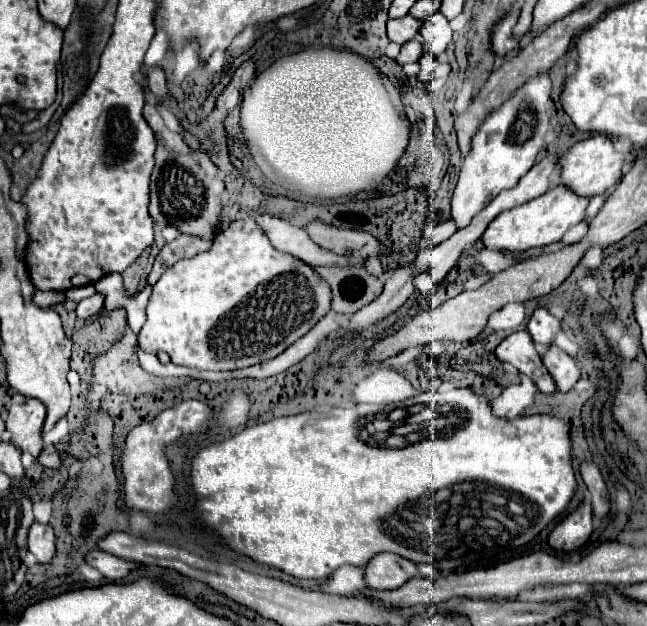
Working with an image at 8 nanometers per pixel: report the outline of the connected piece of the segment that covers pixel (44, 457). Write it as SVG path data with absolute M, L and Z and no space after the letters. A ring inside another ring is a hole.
M46 447L42 453L40 453L40 457L38 457L38 461L42 463L42 465L46 465L46 467L60 467L62 465L62 455L60 455L60 451L56 449L56 447Z

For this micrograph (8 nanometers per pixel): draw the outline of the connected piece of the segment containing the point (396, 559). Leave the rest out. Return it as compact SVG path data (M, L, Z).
M380 553L372 557L364 571L366 583L374 591L392 591L408 583L408 579L422 575L418 565L396 553Z

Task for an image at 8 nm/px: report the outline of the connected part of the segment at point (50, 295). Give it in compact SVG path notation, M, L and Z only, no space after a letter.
M40 289L34 291L34 305L52 307L52 305L58 305L58 303L64 303L64 293L60 293L60 291L40 291Z

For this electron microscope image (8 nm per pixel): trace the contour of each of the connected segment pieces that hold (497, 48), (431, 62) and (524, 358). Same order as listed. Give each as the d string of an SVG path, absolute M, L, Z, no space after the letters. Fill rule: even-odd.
M512 7L512 11L508 15L504 15L504 19L500 19L500 23L496 23L496 27L492 29L492 55L504 59L510 51L520 47L522 37L514 35L514 25L518 23L520 17L520 7Z
M424 49L424 55L419 60L419 64L420 71L417 78L419 81L424 81L424 83L430 83L436 77L448 77L448 73L450 73L450 65L448 63L440 63L426 49Z
M518 331L518 333L508 335L496 347L496 357L500 361L514 365L520 373L528 375L542 393L554 395L558 391L556 383L554 383L552 375L548 375L548 369L544 367L542 357L538 355L528 331Z

